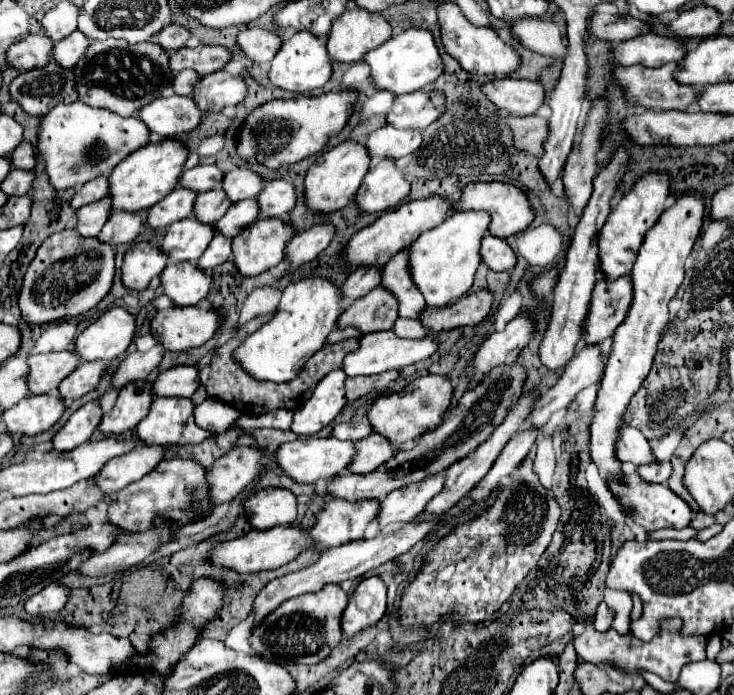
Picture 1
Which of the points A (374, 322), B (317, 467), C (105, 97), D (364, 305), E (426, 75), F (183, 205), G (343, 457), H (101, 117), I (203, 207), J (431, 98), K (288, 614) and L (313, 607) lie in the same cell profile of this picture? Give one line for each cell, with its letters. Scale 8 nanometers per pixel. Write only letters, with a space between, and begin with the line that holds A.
A D
B G
C
E
F
H
I
J
K L

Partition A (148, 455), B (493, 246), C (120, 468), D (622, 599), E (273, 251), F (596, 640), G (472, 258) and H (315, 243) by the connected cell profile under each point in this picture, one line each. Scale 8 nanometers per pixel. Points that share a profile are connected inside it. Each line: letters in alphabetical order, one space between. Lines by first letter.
A C
B
D
E
F
G
H

